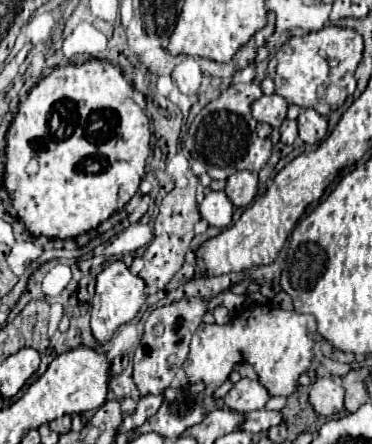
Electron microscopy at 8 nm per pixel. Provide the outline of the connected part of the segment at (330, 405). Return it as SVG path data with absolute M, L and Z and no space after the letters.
M318 377L312 383L310 403L316 413L324 417L334 417L344 411L344 387L330 377Z

